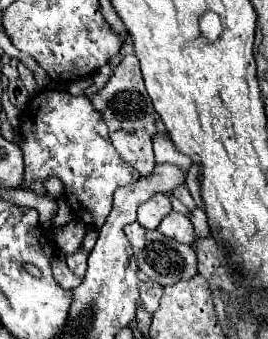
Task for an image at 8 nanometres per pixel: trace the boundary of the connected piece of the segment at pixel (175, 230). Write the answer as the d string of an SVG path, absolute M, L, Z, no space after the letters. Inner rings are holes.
M175 210L163 218L163 222L159 224L157 230L161 234L169 236L169 238L175 238L177 242L183 242L183 244L193 244L193 240L195 240L195 232L193 232L191 220L185 218L183 214L175 212Z

